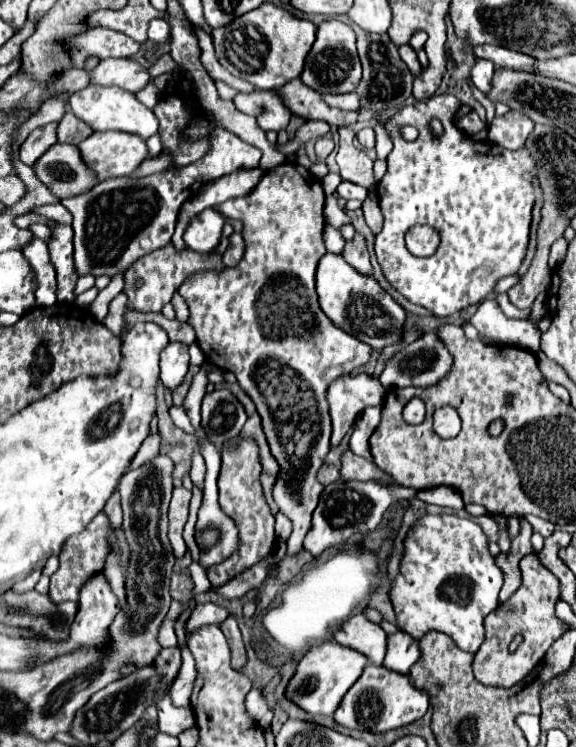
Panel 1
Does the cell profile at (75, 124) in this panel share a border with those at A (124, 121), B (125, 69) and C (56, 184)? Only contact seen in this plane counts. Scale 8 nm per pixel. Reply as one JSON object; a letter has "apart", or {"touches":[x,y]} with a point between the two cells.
{"A":{"touches":[81,119]},"B":"apart","C":{"touches":[66,143]}}

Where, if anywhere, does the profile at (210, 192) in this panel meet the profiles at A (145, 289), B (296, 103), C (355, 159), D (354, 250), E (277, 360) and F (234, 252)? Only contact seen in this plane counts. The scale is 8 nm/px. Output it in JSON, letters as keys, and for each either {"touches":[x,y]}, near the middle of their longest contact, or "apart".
{"A":{"touches":[176,249]},"B":"apart","C":"apart","D":"apart","E":{"touches":[242,195]},"F":"apart"}

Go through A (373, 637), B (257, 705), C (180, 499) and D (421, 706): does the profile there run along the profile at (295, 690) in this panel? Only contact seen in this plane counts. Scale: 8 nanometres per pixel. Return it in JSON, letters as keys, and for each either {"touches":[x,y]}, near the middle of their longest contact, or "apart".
{"A":{"touches":[351,649]},"B":"apart","C":"apart","D":{"touches":[349,688]}}

